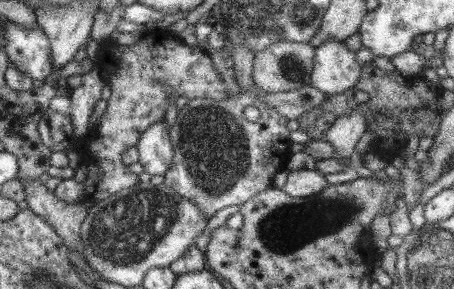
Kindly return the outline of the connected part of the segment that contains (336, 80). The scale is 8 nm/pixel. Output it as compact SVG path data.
M326 39L315 48L310 85L325 94L341 94L353 88L362 73L362 66L344 42Z

